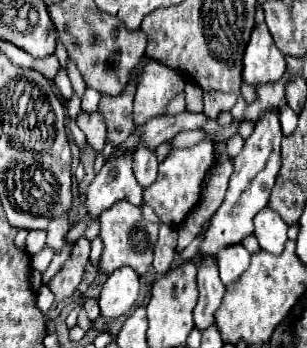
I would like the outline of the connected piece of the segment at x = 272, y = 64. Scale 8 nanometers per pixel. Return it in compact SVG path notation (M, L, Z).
M257 24L243 54L243 82L247 84L275 82L283 76L283 72L285 72L283 52L275 46L275 40L267 24Z

